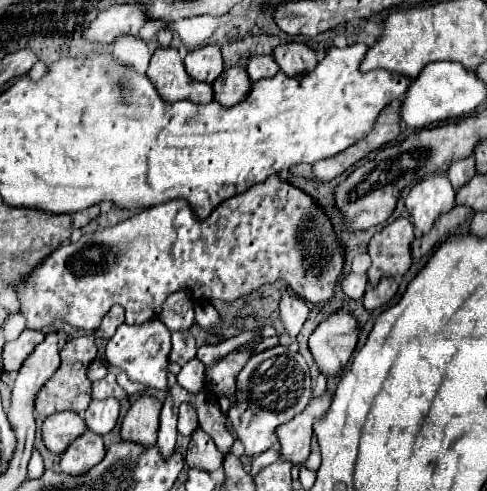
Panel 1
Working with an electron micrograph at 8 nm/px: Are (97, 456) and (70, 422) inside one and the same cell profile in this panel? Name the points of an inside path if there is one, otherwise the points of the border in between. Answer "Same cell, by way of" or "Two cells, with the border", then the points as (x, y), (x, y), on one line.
Two cells, with the border (61, 456), (67, 450), (67, 447), (69, 447), (69, 445), (71, 445), (71, 443), (75, 439), (81, 438), (85, 434), (85, 431), (88, 430)

